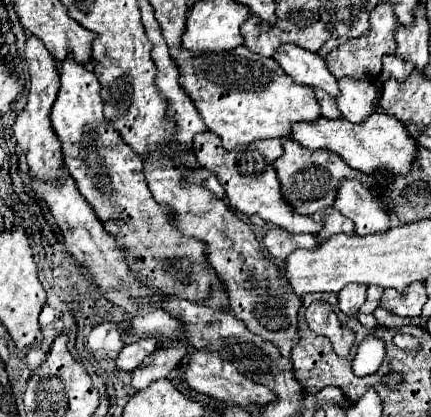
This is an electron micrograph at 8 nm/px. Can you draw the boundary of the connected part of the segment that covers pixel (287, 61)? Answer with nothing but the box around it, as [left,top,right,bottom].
[275,45,339,97]

